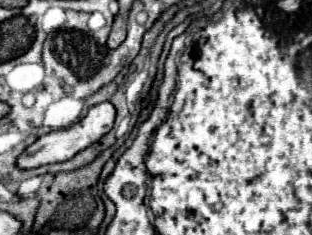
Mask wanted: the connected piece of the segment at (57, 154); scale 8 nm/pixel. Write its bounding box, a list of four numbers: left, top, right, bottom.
[16,102,116,170]

